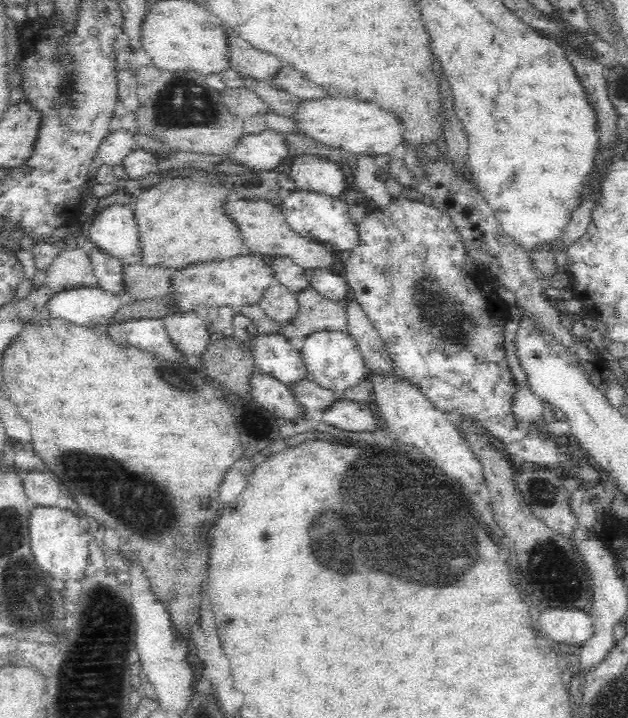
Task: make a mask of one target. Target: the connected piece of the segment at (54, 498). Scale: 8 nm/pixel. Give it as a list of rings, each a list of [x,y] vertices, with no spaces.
[[[32,471],[23,481],[24,490],[28,495],[30,505],[33,507],[54,507],[60,500],[60,482],[48,473]]]

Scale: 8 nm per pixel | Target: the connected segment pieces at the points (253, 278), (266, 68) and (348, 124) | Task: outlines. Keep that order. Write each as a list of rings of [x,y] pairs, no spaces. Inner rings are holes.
[[[258,253],[246,254],[212,262],[196,262],[183,269],[170,271],[174,305],[177,312],[207,311],[214,307],[239,307],[258,304],[264,292],[278,280],[271,262]]]
[[[234,30],[228,36],[230,42],[230,62],[232,69],[238,71],[243,78],[250,78],[257,82],[269,82],[280,72],[282,60],[274,54],[260,52],[246,40],[242,40]]]
[[[320,98],[318,100],[303,101],[298,114],[294,116],[297,126],[296,132],[306,134],[323,145],[328,145],[333,152],[343,159],[354,154],[366,153],[375,156],[390,154],[398,144],[403,144],[404,126],[402,120],[396,116],[396,112],[384,110],[374,102],[362,102],[362,100],[350,100],[350,98]]]

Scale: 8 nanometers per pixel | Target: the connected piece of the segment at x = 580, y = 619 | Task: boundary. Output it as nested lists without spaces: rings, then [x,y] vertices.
[[[548,608],[540,614],[540,628],[560,645],[579,647],[593,633],[593,620],[587,610]]]

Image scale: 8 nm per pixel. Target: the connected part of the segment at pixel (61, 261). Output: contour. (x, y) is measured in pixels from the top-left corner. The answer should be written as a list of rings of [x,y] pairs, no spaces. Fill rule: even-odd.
[[[81,241],[74,248],[66,248],[54,258],[46,271],[45,278],[45,294],[58,294],[66,290],[75,288],[96,288],[99,286],[98,279],[94,276],[92,270],[92,262],[89,258],[88,250],[85,244]]]

